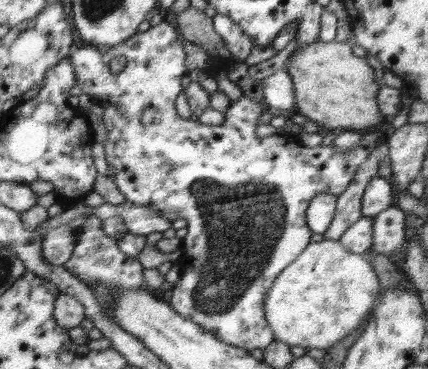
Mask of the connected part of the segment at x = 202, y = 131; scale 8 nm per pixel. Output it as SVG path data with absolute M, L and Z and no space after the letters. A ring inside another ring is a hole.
M166 16L157 26L152 26L145 32L138 32L130 40L118 46L112 46L110 50L104 53L96 45L80 48L72 56L72 63L74 63L76 71L78 71L77 85L80 85L84 93L89 93L90 91L112 93L106 99L102 99L100 95L93 95L92 97L95 102L105 108L103 118L109 131L109 137L104 145L108 163L118 168L118 181L122 193L126 194L127 199L134 203L157 207L170 221L186 219L188 220L188 227L194 227L194 229L188 228L188 234L185 237L183 245L184 256L180 259L177 275L175 276L178 284L176 284L171 300L173 307L180 315L193 320L194 323L200 325L206 332L217 336L223 343L233 347L240 347L248 352L254 349L264 350L274 341L275 336L270 330L268 321L265 319L265 303L268 301L269 290L277 279L278 274L286 269L306 249L306 246L310 245L312 231L310 231L308 224L309 203L321 193L330 192L339 196L349 186L349 183L353 181L358 166L361 166L369 158L369 155L373 153L374 149L378 147L378 143L382 139L382 131L378 131L377 128L363 131L361 141L354 148L348 148L346 152L338 152L334 146L322 144L316 147L304 147L300 143L294 143L296 137L288 139L288 137L284 137L284 133L270 135L267 137L268 143L260 143L260 138L256 135L256 127L258 126L260 115L264 113L264 109L256 99L246 95L242 95L236 101L231 101L230 107L225 112L225 121L221 125L200 125L200 122L195 118L186 119L182 117L179 114L177 103L180 95L184 92L182 79L188 73L188 65L186 65L188 55L186 49L184 49L184 41L180 39L180 35L176 31L176 26L172 27L170 22L172 21L168 21L168 16ZM116 57L126 57L127 59L125 68L119 73L114 73L114 69L112 69L112 63L114 63Z

